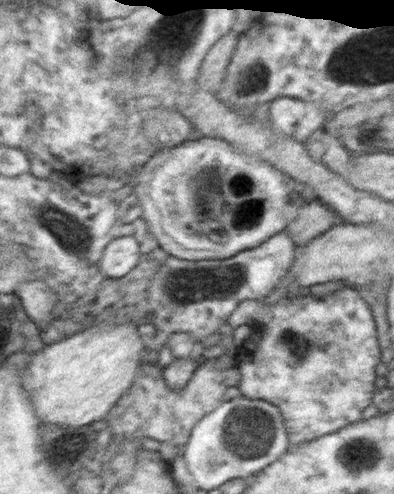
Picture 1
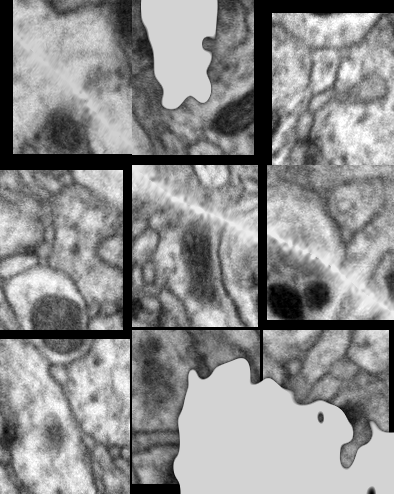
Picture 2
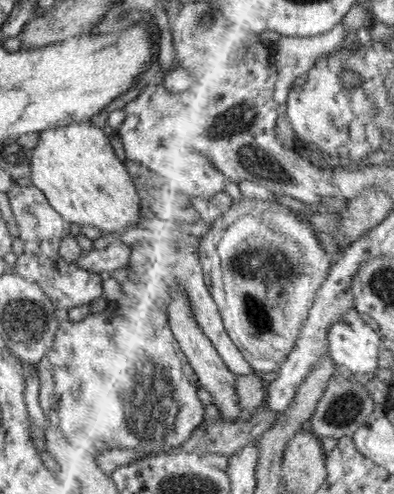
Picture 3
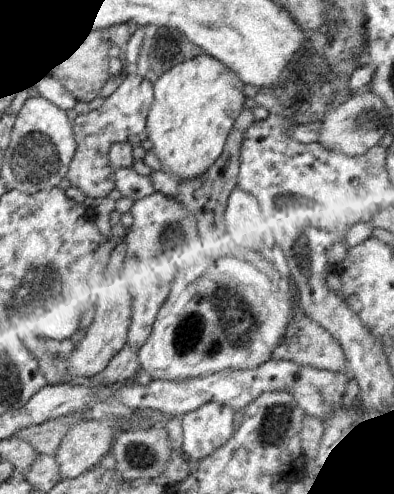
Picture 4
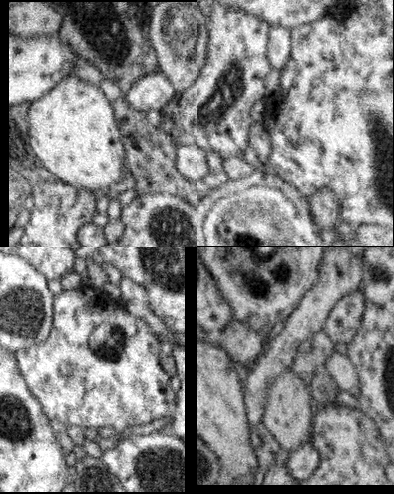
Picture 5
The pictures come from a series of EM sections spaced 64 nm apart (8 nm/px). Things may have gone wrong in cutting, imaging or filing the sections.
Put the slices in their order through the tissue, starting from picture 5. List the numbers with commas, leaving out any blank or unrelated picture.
5, 1, 2, 4, 3

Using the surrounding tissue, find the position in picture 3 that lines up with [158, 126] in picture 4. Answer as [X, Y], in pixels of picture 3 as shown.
[70, 203]

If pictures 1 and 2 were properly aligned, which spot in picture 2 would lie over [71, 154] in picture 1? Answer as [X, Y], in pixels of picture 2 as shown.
[328, 134]

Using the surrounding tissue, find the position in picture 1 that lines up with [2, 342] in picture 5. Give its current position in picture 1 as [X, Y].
[279, 453]

